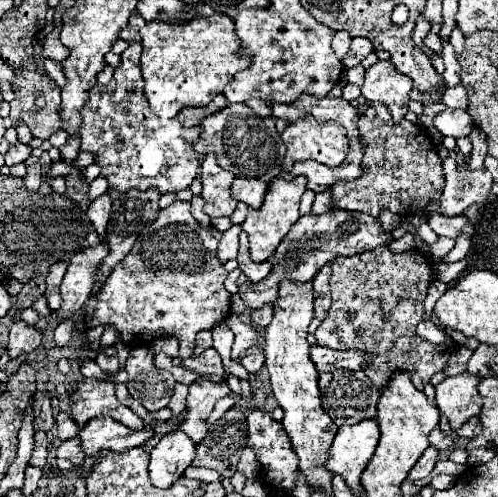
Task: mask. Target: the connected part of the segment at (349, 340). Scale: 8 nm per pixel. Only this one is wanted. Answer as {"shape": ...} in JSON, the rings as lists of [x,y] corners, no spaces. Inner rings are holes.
{"shape":[[[378,246],[376,250],[362,252],[352,258],[336,258],[332,262],[330,278],[332,306],[320,328],[314,332],[316,342],[336,350],[358,348],[370,352],[370,346],[374,346],[378,352],[372,352],[374,360],[364,372],[372,378],[376,388],[382,390],[392,372],[404,370],[410,374],[416,388],[422,390],[436,372],[446,368],[448,358],[458,348],[454,340],[448,340],[444,346],[436,346],[436,352],[428,352],[428,342],[418,338],[414,332],[416,324],[424,316],[422,302],[432,280],[434,274],[430,260],[418,250],[394,254],[386,246]]]}

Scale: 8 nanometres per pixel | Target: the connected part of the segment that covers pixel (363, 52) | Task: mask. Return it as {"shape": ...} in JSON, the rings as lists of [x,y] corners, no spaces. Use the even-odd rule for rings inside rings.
{"shape":[[[352,38],[350,48],[348,48],[346,56],[342,58],[344,68],[354,68],[354,66],[358,66],[372,50],[374,50],[374,48],[372,48],[372,42],[368,42],[366,38]]]}

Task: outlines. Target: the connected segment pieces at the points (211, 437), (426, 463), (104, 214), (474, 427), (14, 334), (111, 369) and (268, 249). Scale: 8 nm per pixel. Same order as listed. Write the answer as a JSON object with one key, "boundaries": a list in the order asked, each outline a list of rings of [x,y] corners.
{"boundaries":[[[[234,406],[196,446],[196,458],[192,464],[216,470],[220,478],[232,478],[236,472],[236,462],[246,446],[246,438],[246,416],[242,408]]],[[[428,446],[428,450],[422,454],[422,458],[420,458],[420,460],[414,464],[414,468],[410,470],[408,480],[422,480],[422,478],[426,478],[426,476],[434,470],[436,460],[438,460],[438,452],[436,452],[432,446]]],[[[102,194],[96,200],[92,200],[92,204],[88,208],[88,216],[94,222],[94,228],[96,228],[96,232],[100,236],[106,234],[106,224],[108,224],[108,218],[110,218],[110,208],[112,208],[112,200],[110,200],[108,194]]],[[[474,416],[474,418],[470,418],[470,420],[458,430],[458,436],[474,438],[478,432],[480,432],[480,420],[478,420],[478,416]]],[[[18,320],[10,328],[8,354],[12,358],[16,358],[22,352],[30,352],[30,350],[34,350],[34,348],[40,346],[40,340],[42,340],[42,336],[40,336],[40,332],[34,326],[26,324],[24,320]]],[[[100,353],[96,358],[96,363],[106,373],[116,373],[120,370],[118,358],[116,356],[108,357],[103,353]]],[[[298,176],[294,180],[282,180],[282,178],[274,178],[270,182],[270,188],[268,188],[268,194],[264,198],[264,204],[260,210],[252,210],[248,208],[248,216],[242,224],[244,232],[248,234],[248,240],[250,240],[250,256],[254,262],[264,262],[268,260],[276,246],[282,242],[282,238],[290,232],[292,224],[298,220],[298,206],[300,206],[300,198],[302,198],[302,192],[306,190],[306,176]]]]}

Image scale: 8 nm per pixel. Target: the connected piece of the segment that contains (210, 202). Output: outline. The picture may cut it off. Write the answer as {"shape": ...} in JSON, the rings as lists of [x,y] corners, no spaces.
{"shape":[[[206,154],[200,164],[200,180],[202,180],[202,198],[206,200],[204,210],[208,216],[230,216],[238,204],[230,194],[230,186],[234,182],[234,174],[220,168],[214,154]]]}

